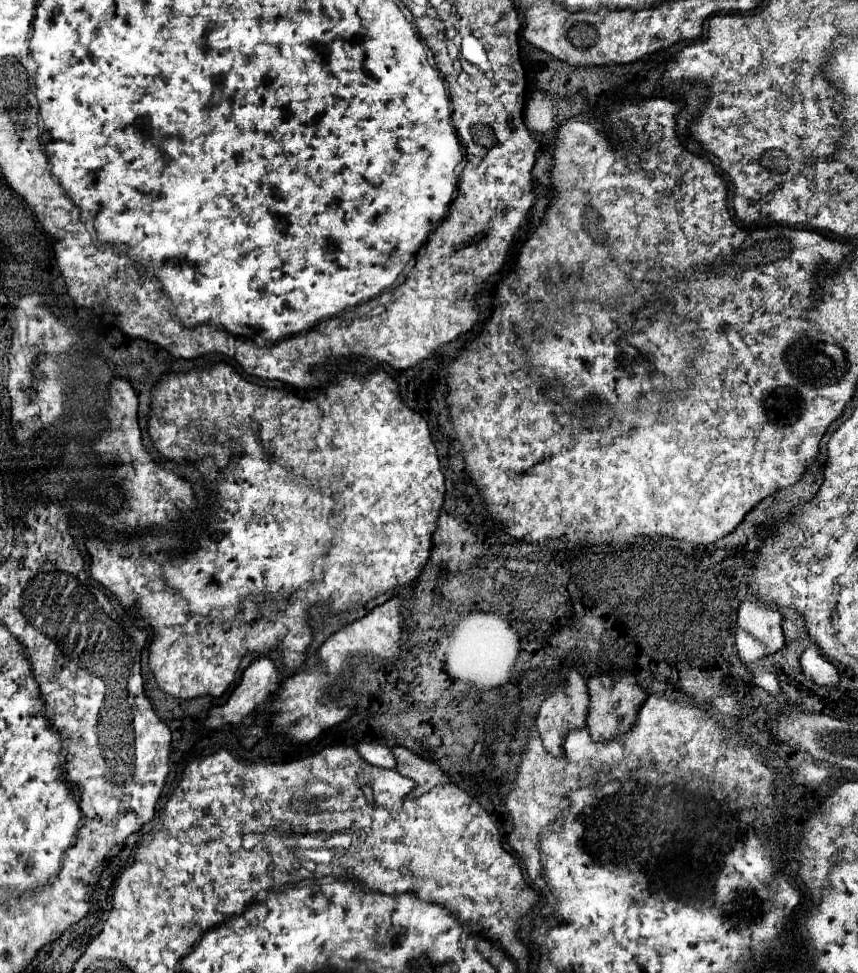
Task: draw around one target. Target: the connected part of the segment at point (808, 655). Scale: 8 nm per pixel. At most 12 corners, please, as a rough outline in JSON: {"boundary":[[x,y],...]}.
{"boundary":[[816,646],[802,652],[804,676],[818,686],[838,686],[840,674]]}

